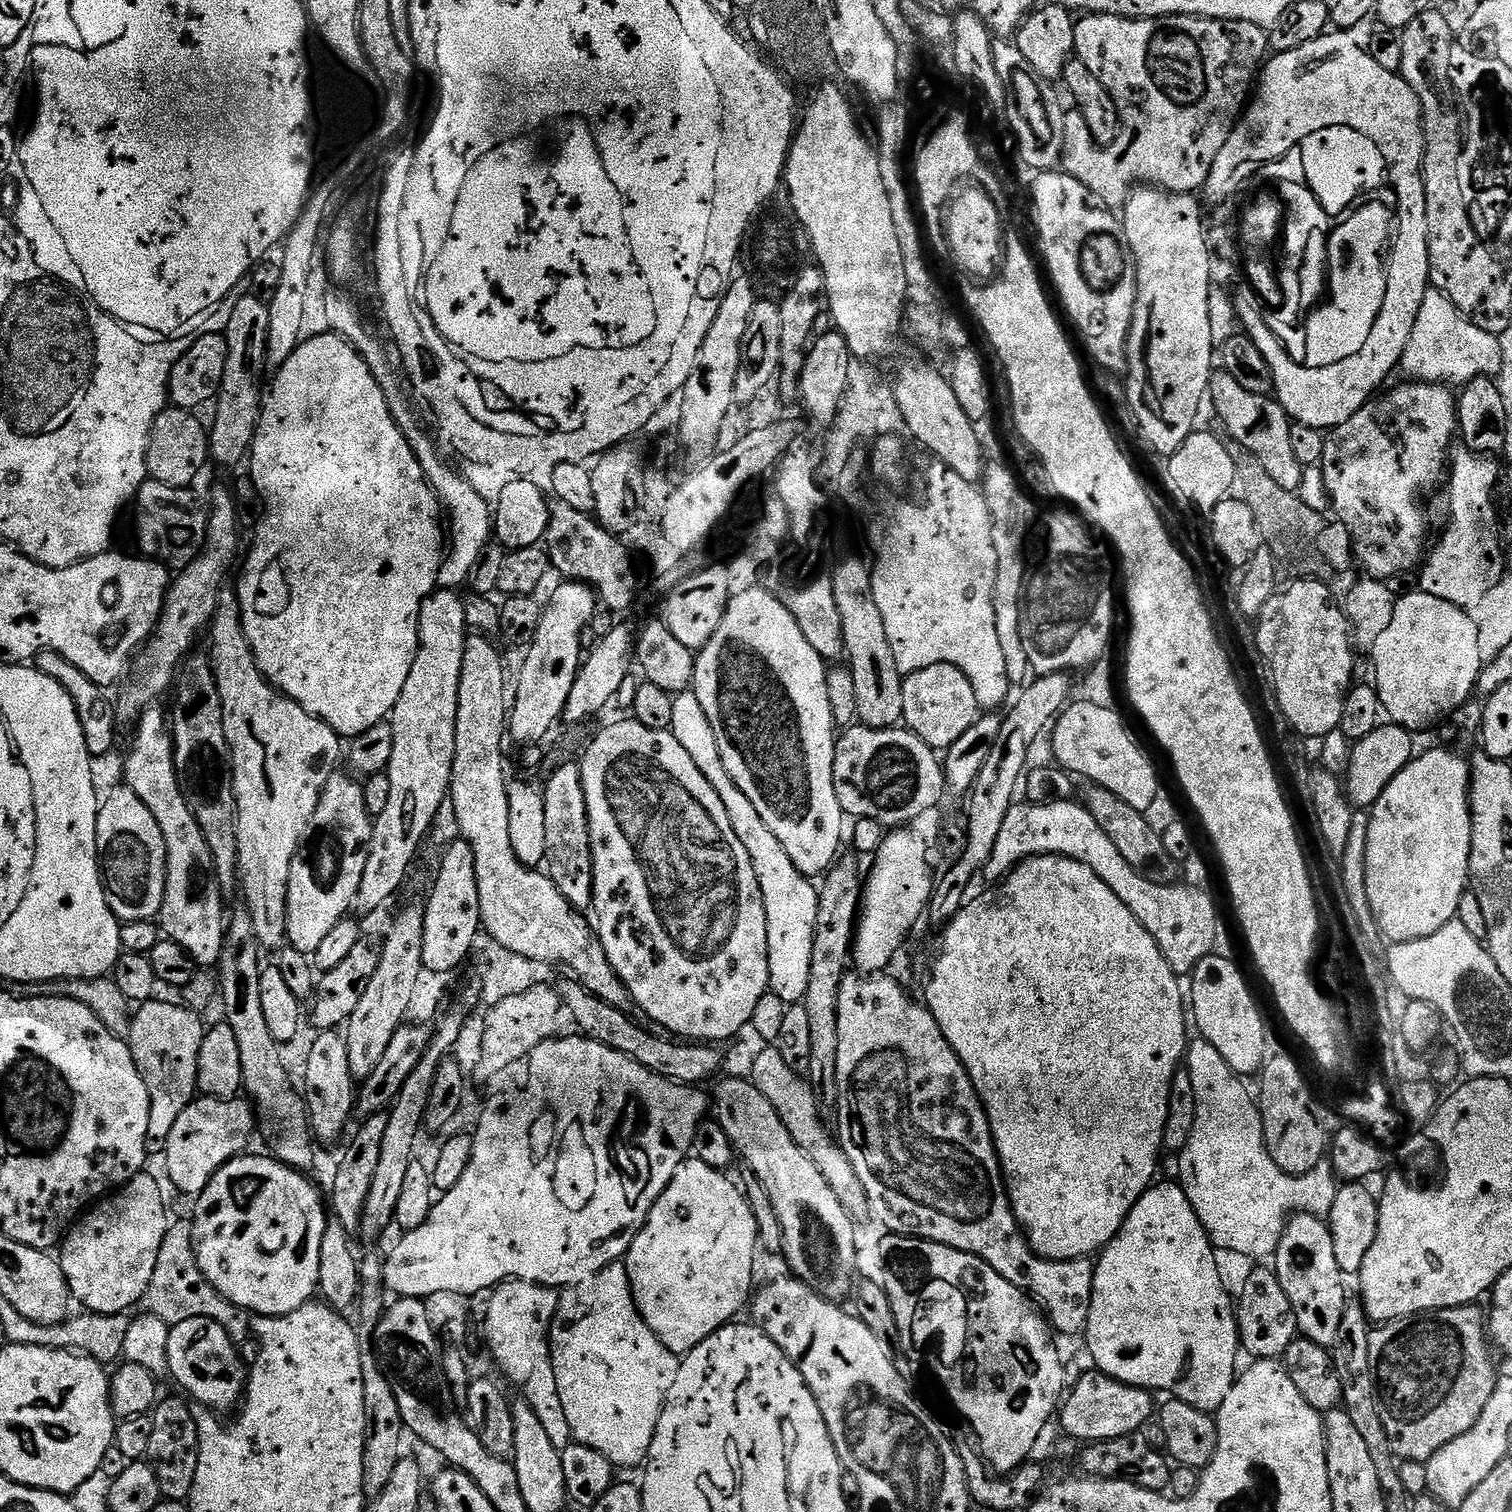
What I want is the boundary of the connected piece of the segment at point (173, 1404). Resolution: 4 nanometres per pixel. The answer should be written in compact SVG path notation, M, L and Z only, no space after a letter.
M176 1396L169 1400L161 1399L150 1413L154 1422L154 1434L150 1438L147 1459L156 1471L160 1495L166 1500L187 1501L192 1495L194 1474L198 1474L198 1428L192 1404L187 1399L184 1400L179 1400Z

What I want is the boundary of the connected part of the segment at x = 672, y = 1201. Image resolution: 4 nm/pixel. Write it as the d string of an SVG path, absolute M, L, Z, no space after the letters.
M689 1158L682 1161L672 1181L662 1190L662 1194L654 1202L654 1206L650 1210L642 1230L634 1238L628 1255L622 1261L626 1266L626 1274L628 1275L630 1290L632 1291L638 1314L646 1322L646 1326L650 1326L650 1330L654 1330L654 1334L660 1339L662 1346L666 1346L666 1350L670 1350L675 1356L681 1358L687 1356L690 1350L694 1350L702 1342L706 1342L706 1338L710 1338L710 1334L714 1334L726 1324L733 1323L739 1317L736 1315L739 1314L740 1307L743 1304L745 1307L749 1303L754 1291L752 1275L756 1272L756 1250L758 1251L755 1216L741 1185L735 1179L734 1181L727 1180L724 1175L725 1173L721 1169L710 1166L698 1159Z

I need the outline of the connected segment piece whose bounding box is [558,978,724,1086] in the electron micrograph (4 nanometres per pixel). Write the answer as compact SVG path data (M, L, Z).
M567 978L558 984L560 1002L565 1013L572 1015L572 1020L577 1024L579 1031L594 1042L602 1042L602 1046L610 1046L622 1054L629 1056L631 1060L637 1060L643 1068L649 1068L654 1074L664 1076L676 1084L689 1086L703 1085L703 1080L708 1080L724 1064L724 1056L719 1052L719 1047L708 1042L677 1042L667 1035L655 1036L644 1028L639 1028L632 1021L633 1017L627 1012L618 1010L602 998L590 994L579 979Z

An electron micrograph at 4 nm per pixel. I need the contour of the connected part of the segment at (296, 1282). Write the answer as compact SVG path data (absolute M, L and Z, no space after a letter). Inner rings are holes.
M241 1154L227 1160L214 1178L195 1197L196 1209L190 1213L193 1248L202 1274L232 1304L256 1316L289 1316L317 1295L318 1254L322 1251L322 1234L330 1219L326 1200L307 1180L303 1171L289 1168L271 1155Z

